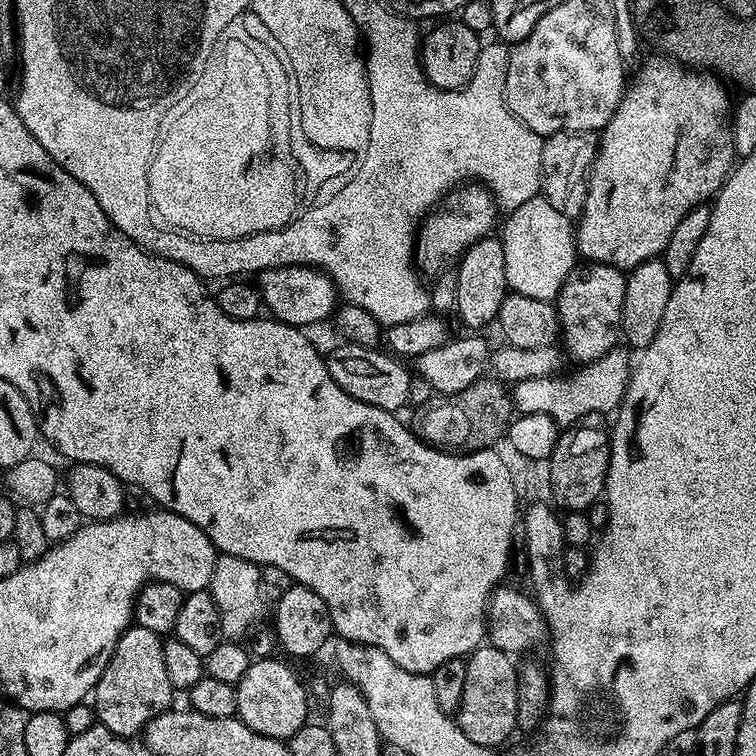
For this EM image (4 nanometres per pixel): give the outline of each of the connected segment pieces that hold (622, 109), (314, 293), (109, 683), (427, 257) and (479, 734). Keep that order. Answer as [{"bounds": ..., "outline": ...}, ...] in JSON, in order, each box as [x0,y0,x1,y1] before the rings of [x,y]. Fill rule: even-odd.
[{"bounds":[575,58,738,270],"outline":[[[671,58],[658,59],[662,60],[652,60],[641,70],[640,77],[633,86],[631,83],[631,86],[625,91],[624,97],[620,99],[620,105],[614,118],[610,118],[610,122],[599,133],[596,161],[592,163],[592,170],[588,177],[584,213],[578,217],[578,223],[575,225],[576,250],[585,261],[614,266],[621,270],[631,270],[637,268],[642,262],[657,259],[666,250],[666,242],[670,242],[670,234],[674,234],[674,226],[678,226],[678,222],[682,222],[682,218],[686,218],[686,214],[690,214],[690,210],[707,205],[719,192],[720,187],[728,181],[728,175],[732,173],[732,169],[737,163],[738,157],[732,141],[732,121],[730,119],[734,104],[731,99],[728,101],[728,92],[724,89],[725,81],[704,70],[689,70],[683,63]]]},{"bounds":[258,264,338,329],"outline":[[[291,264],[267,268],[258,273],[258,291],[263,307],[268,308],[275,319],[293,328],[307,329],[307,324],[320,324],[323,320],[331,321],[337,311],[338,293],[336,284],[319,268],[311,268],[305,264]]]},{"bounds":[94,626,174,738],"outline":[[[129,626],[102,678],[94,689],[94,707],[97,721],[105,724],[114,734],[125,738],[139,737],[149,722],[173,707],[174,689],[166,674],[164,640],[154,630]]]},{"bounds":[414,182,498,278],"outline":[[[479,182],[461,184],[453,188],[427,216],[416,233],[414,259],[417,269],[425,277],[432,278],[449,266],[455,265],[471,244],[493,231],[498,205],[491,192]]]},{"bounds":[458,646,518,750],"outline":[[[481,646],[472,651],[466,660],[466,687],[458,713],[460,729],[478,746],[495,750],[517,731],[518,725],[518,664],[509,653],[491,646]]]}]

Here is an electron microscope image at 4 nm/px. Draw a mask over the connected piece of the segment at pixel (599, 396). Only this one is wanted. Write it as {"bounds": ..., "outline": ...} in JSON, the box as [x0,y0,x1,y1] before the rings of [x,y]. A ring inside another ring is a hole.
{"bounds":[510,346,633,426],"outline":[[[617,346],[609,350],[602,358],[598,358],[593,364],[583,365],[573,376],[557,374],[546,378],[526,378],[526,382],[518,382],[511,389],[510,395],[515,411],[520,414],[546,414],[554,418],[554,422],[561,426],[575,426],[587,421],[589,417],[595,417],[602,412],[615,413],[624,401],[624,395],[628,389],[628,380],[632,377],[633,361],[628,361],[629,353],[623,347]]]}

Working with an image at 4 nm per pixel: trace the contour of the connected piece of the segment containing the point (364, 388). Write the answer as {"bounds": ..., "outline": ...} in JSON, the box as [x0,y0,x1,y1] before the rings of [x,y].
{"bounds":[326,342,413,413],"outline":[[[344,342],[341,348],[334,349],[330,354],[327,353],[326,359],[334,382],[338,382],[338,386],[342,386],[342,390],[346,390],[350,398],[358,398],[358,402],[378,406],[387,412],[399,413],[400,407],[412,396],[413,373],[409,369],[408,373],[403,368],[405,365],[387,351]]]}

